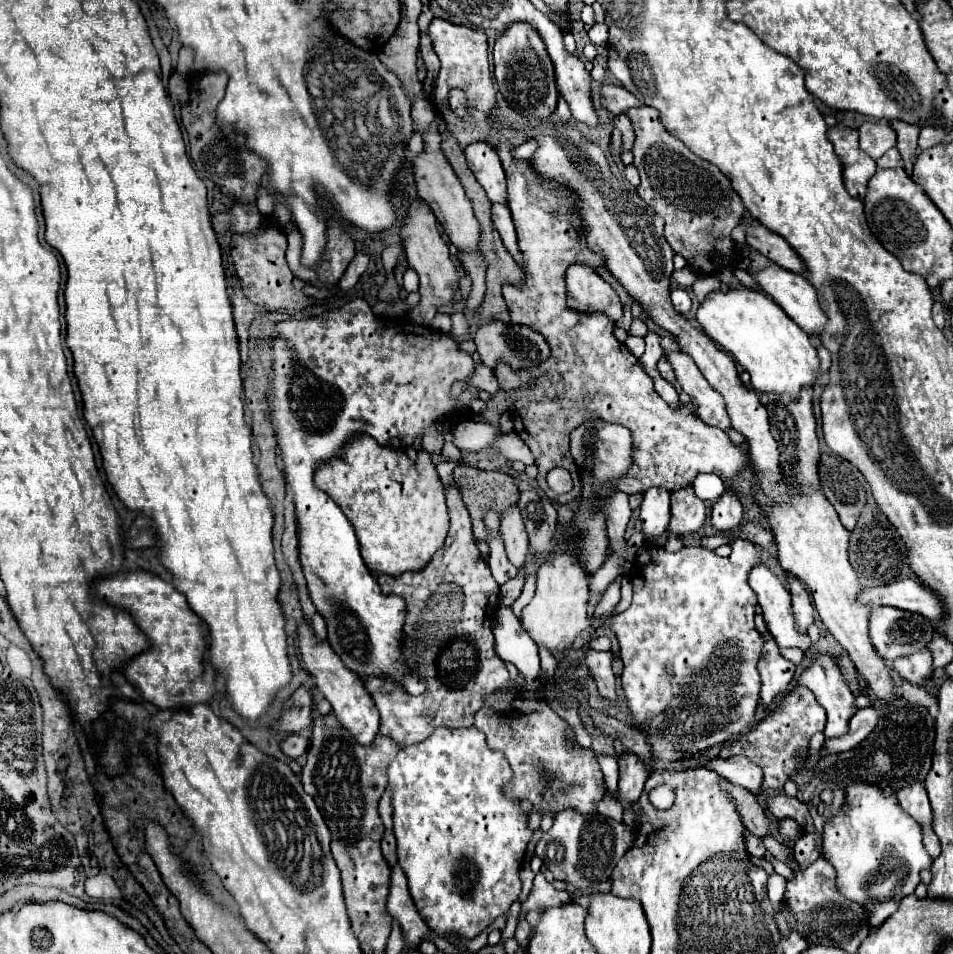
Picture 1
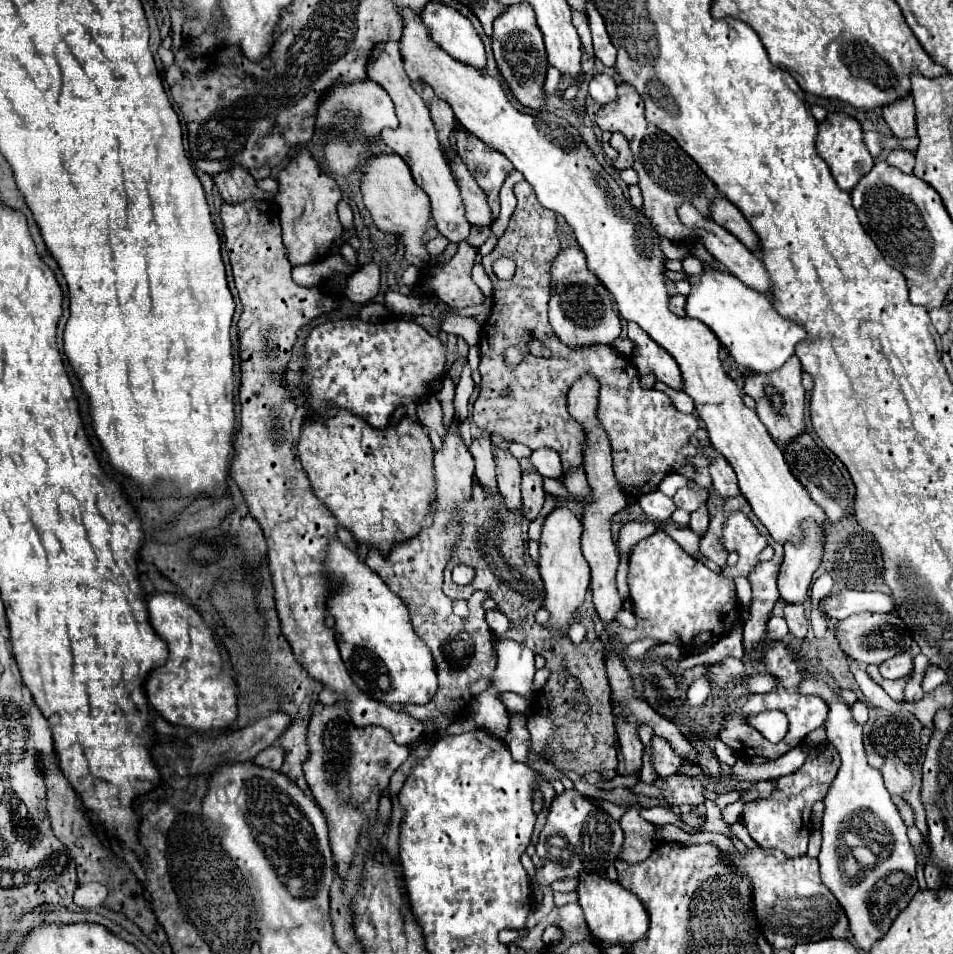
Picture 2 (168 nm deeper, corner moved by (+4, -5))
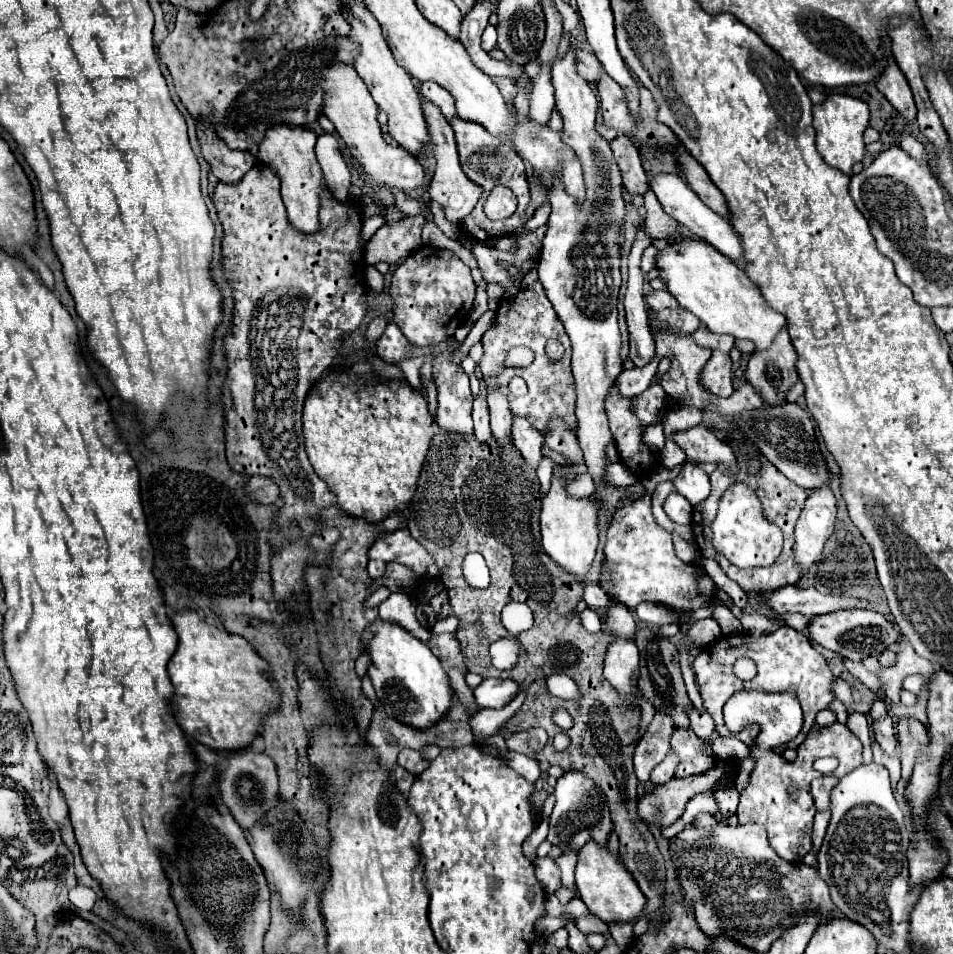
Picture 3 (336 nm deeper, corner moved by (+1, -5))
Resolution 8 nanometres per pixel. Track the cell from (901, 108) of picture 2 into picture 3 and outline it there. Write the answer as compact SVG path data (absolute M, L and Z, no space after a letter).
M885 45L885 55L889 55L889 67L885 67L885 75L881 75L881 79L877 79L877 89L889 99L889 103L905 117L905 119L915 119L915 101L909 89L909 83L905 79L905 75L901 73L901 69L897 67L891 49Z

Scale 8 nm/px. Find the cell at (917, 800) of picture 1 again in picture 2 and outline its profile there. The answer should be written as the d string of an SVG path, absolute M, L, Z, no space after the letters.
M888 757L884 767L882 767L882 777L886 783L886 789L890 795L904 799L906 791L910 791L910 787L914 787L914 775L910 771L910 767L906 767L900 759Z

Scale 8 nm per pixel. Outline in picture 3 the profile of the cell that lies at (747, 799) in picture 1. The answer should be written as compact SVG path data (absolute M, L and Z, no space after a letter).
M641 627L635 633L635 645L639 649L641 655L641 679L639 679L639 689L643 691L645 699L651 699L655 709L661 711L669 711L673 715L675 727L689 727L689 717L685 715L691 701L681 677L681 669L679 669L679 653L677 647L659 633L659 627Z

